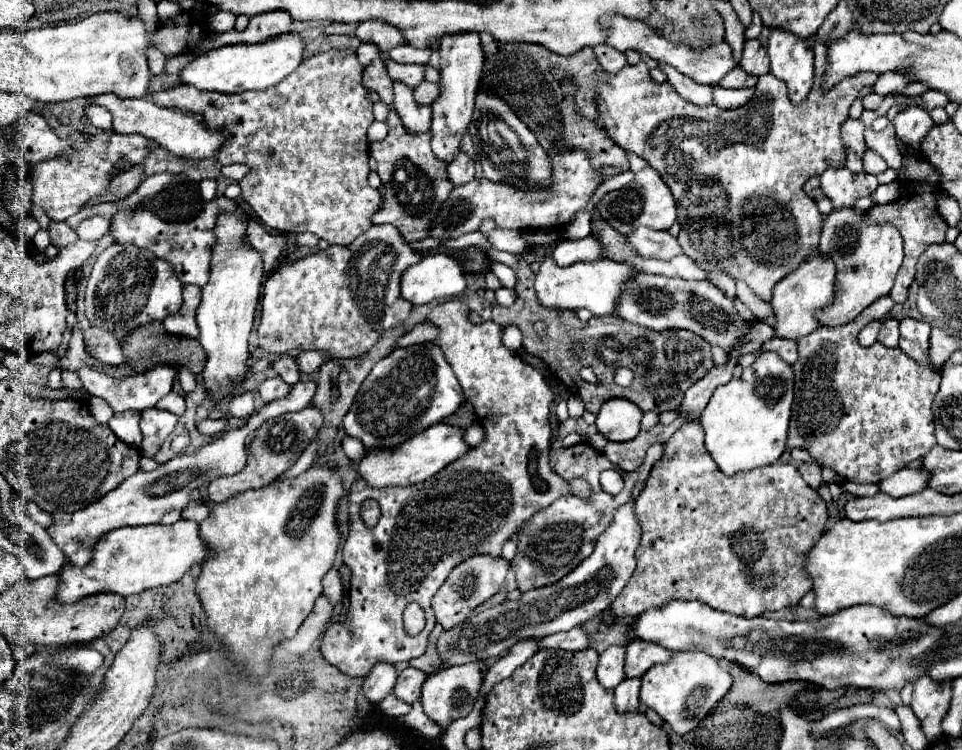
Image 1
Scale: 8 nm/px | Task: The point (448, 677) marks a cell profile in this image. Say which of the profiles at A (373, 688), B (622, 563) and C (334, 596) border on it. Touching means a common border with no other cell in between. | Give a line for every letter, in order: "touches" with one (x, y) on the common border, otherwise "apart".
A: apart
B: touches (465, 663)
C: apart

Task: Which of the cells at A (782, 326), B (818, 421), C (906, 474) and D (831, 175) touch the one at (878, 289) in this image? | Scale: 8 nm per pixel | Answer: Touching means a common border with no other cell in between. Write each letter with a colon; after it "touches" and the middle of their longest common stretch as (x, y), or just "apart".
A: touches (834, 287)
B: touches (856, 316)
C: apart
D: touches (842, 208)

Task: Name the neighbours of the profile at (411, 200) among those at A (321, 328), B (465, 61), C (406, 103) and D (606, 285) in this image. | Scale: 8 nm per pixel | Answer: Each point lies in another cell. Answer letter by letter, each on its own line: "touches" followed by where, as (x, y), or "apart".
A: touches (395, 228)
B: touches (433, 151)
C: touches (404, 126)
D: apart

